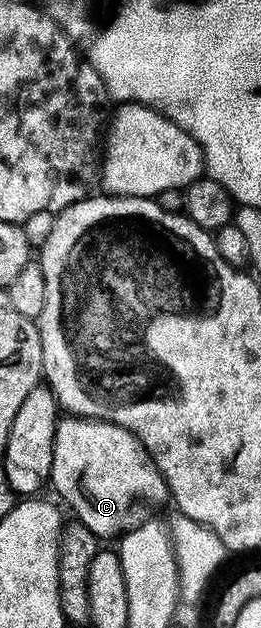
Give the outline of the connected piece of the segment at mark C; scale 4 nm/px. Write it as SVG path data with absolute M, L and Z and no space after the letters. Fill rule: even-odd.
M60 417L55 430L50 485L67 501L74 517L100 540L114 539L134 527L138 502L167 502L167 481L136 434L108 422Z

